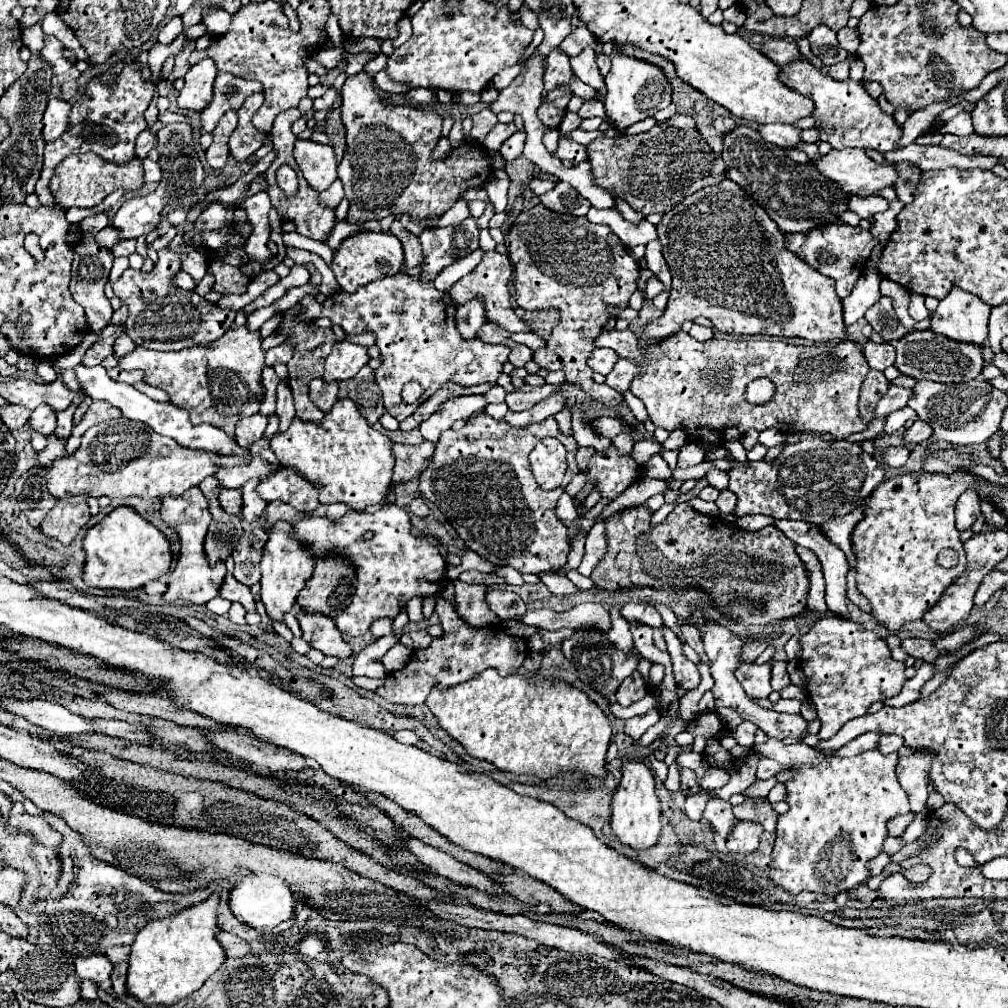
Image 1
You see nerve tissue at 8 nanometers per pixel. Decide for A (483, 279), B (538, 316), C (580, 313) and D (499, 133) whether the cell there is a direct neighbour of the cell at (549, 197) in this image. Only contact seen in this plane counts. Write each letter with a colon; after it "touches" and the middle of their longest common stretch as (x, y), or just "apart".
A: apart
B: apart
C: touches (561, 212)
D: apart

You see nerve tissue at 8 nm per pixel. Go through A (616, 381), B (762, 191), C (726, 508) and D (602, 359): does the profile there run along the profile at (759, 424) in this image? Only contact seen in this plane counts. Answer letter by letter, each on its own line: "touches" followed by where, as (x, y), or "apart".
A: touches (638, 363)
B: apart
C: apart
D: touches (609, 348)

